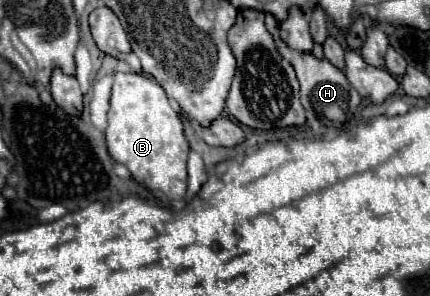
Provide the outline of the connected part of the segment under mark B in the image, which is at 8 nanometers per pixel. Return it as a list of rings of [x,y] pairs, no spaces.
[[[136,73],[114,75],[106,143],[114,161],[126,165],[136,181],[150,189],[162,191],[168,199],[184,197],[188,179],[188,141],[176,109],[170,105],[164,89],[154,79]]]

